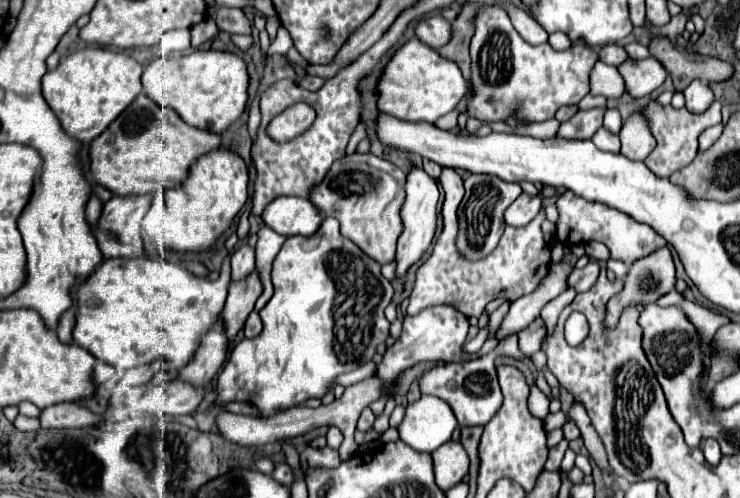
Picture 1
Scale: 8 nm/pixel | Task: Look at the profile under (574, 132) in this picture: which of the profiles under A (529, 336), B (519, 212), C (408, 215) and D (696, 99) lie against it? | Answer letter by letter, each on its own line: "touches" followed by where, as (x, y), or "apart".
A: apart
B: apart
C: apart
D: apart

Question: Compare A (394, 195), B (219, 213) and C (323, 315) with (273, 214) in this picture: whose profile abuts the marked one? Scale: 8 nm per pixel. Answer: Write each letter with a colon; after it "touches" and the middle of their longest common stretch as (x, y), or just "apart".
A: touches (315, 207)
B: apart
C: touches (310, 234)

